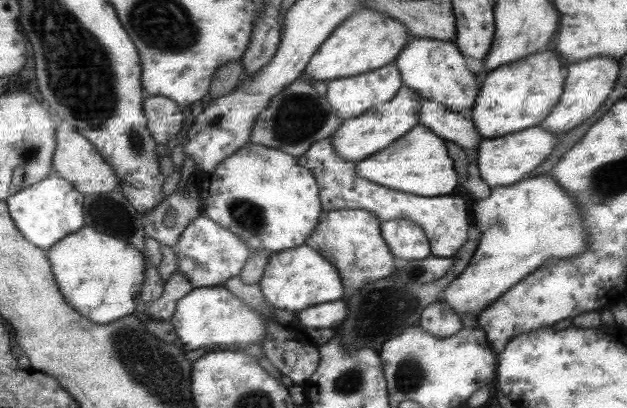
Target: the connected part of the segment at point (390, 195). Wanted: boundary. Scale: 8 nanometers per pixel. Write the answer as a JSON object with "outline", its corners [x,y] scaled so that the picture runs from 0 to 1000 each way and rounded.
{"outline":[[[530,331],[501,348],[486,377],[474,385],[478,404],[496,414],[509,449],[510,495],[515,515],[539,517],[545,512],[582,515],[593,529],[611,542],[628,537],[651,537],[676,559],[683,569],[683,588],[689,588],[689,623],[697,630],[718,632],[730,623],[734,605],[743,593],[743,574],[750,559],[746,544],[746,500],[727,475],[718,480],[663,480],[616,461],[612,453],[596,451],[568,424],[568,400],[549,395],[547,385],[530,358]]]}

